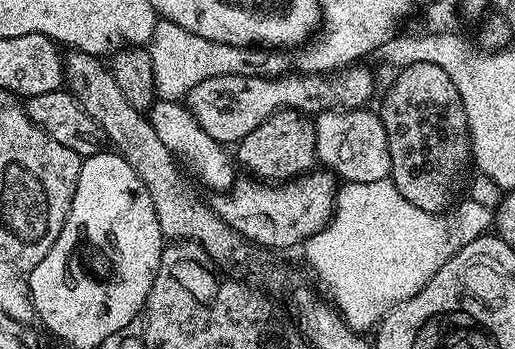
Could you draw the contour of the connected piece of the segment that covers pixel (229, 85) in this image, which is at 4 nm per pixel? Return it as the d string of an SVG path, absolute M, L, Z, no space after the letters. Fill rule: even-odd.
M352 65L347 69L337 70L335 73L285 73L278 79L263 79L262 77L210 77L188 90L186 106L197 119L198 124L214 140L225 144L235 145L246 133L258 129L264 121L279 111L294 110L305 113L319 113L329 109L364 109L369 106L372 94L376 91L376 83L364 65Z

